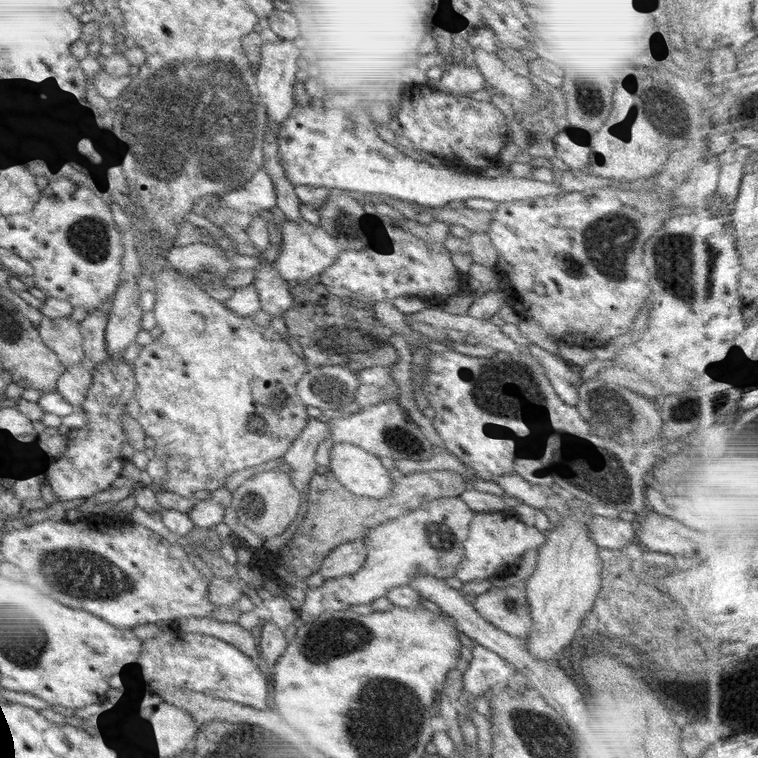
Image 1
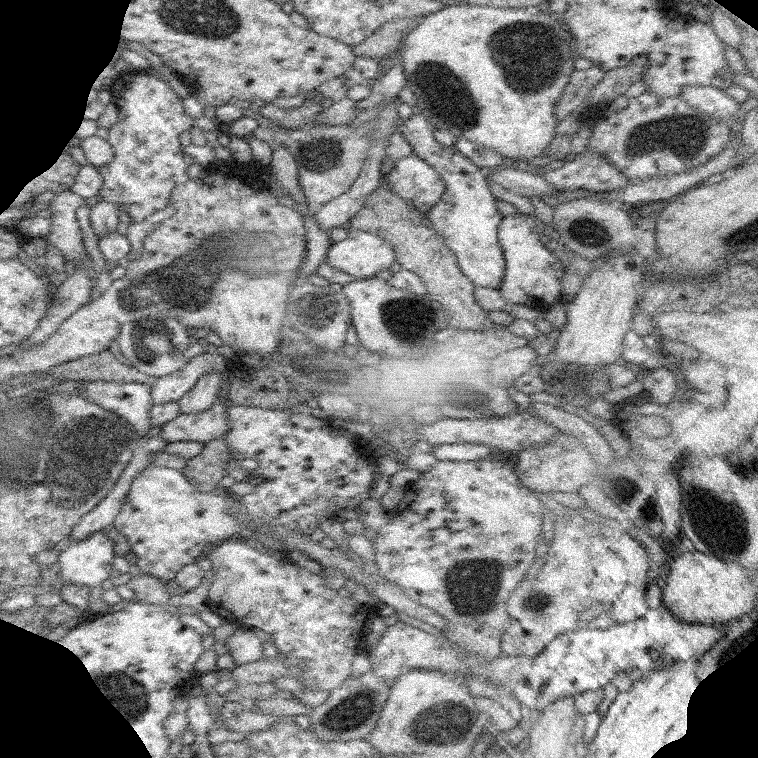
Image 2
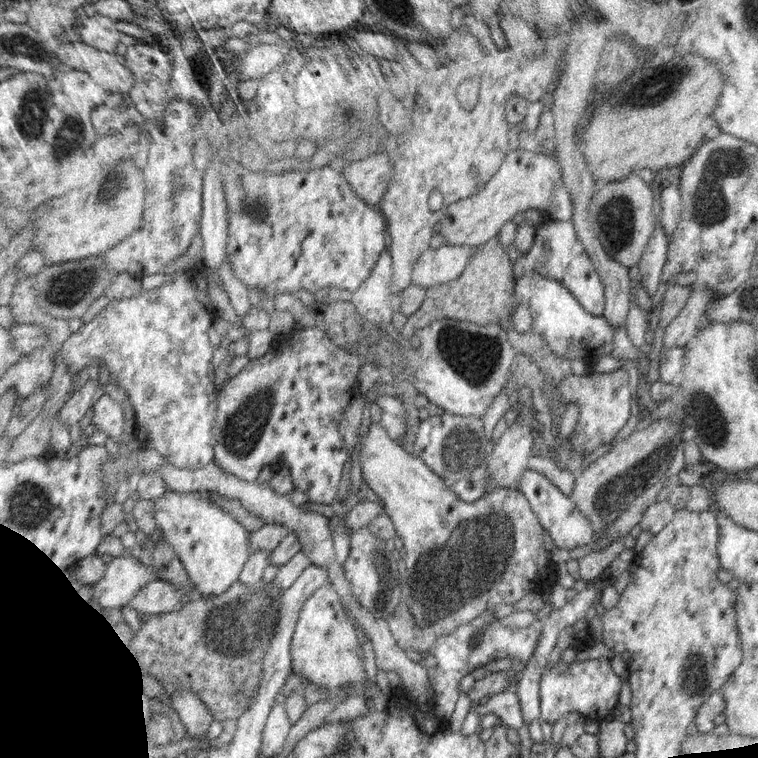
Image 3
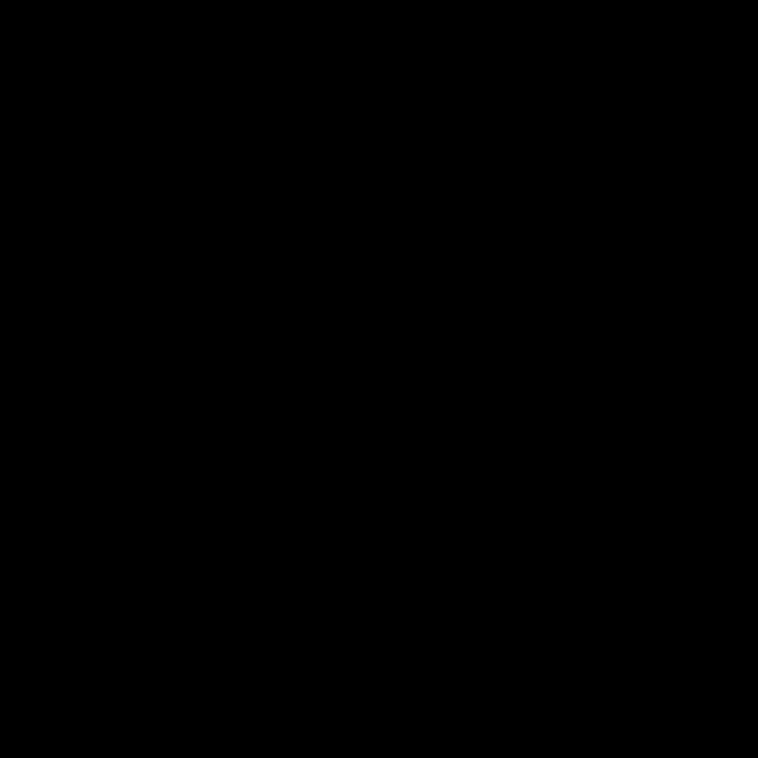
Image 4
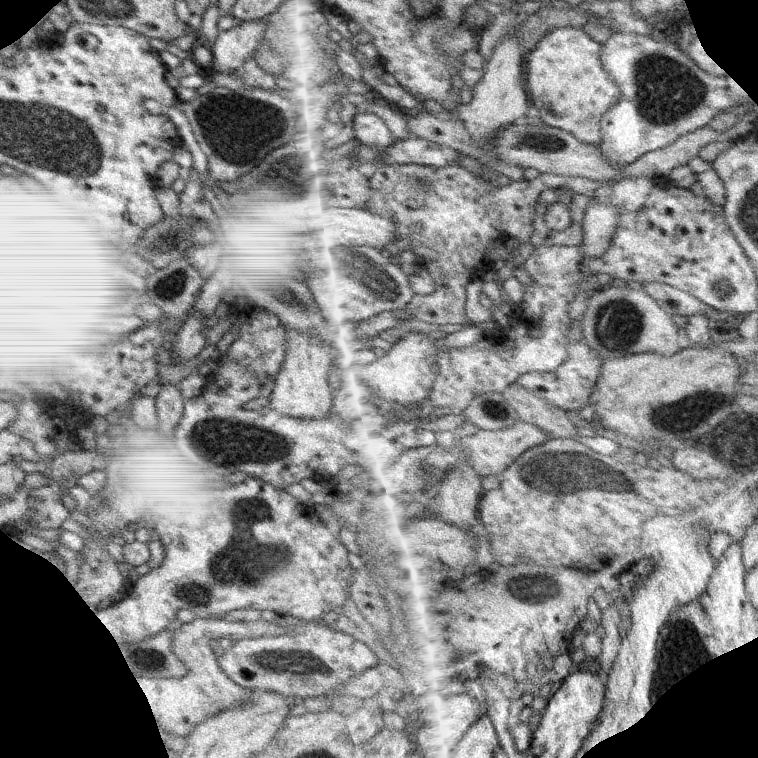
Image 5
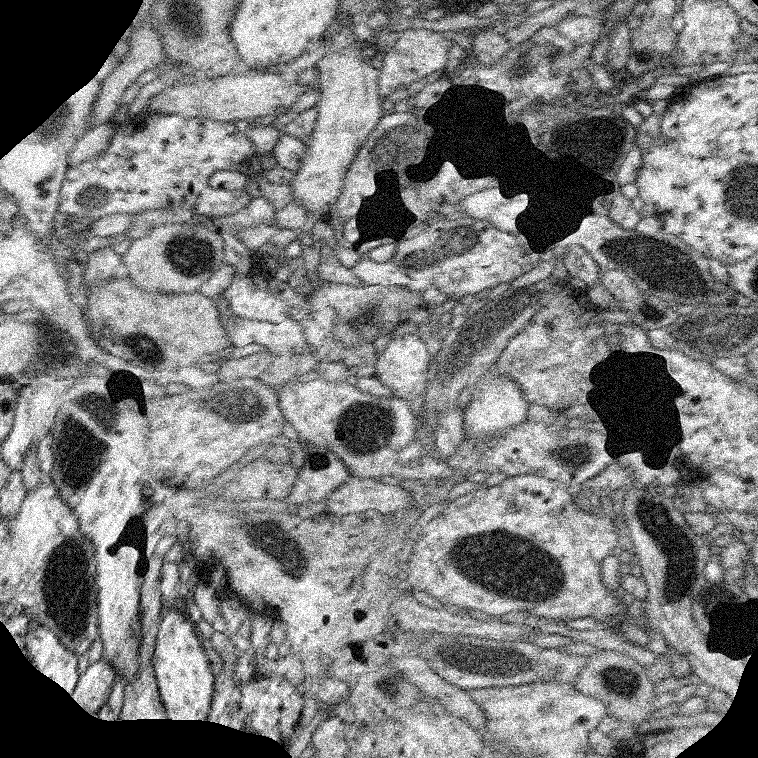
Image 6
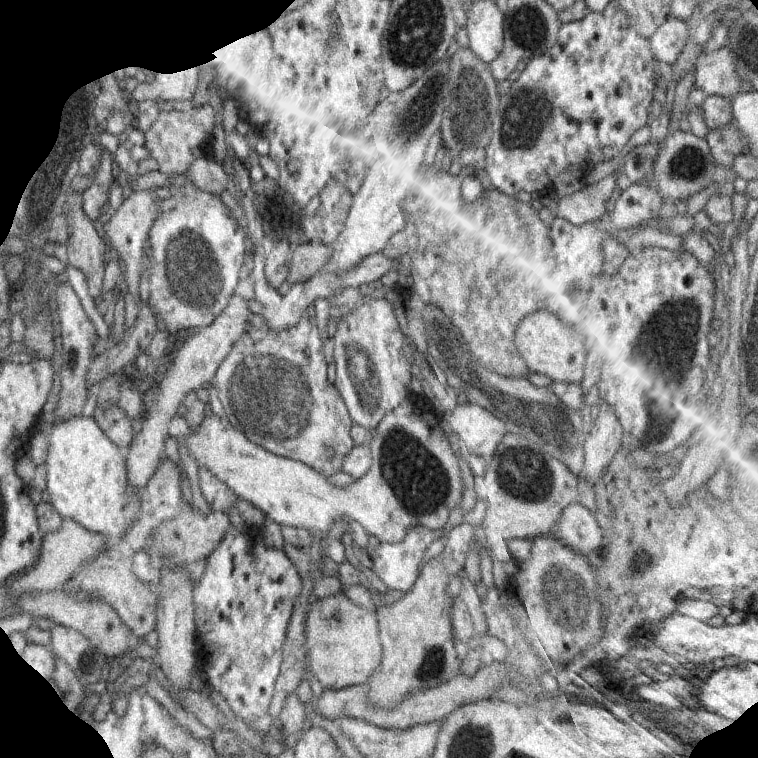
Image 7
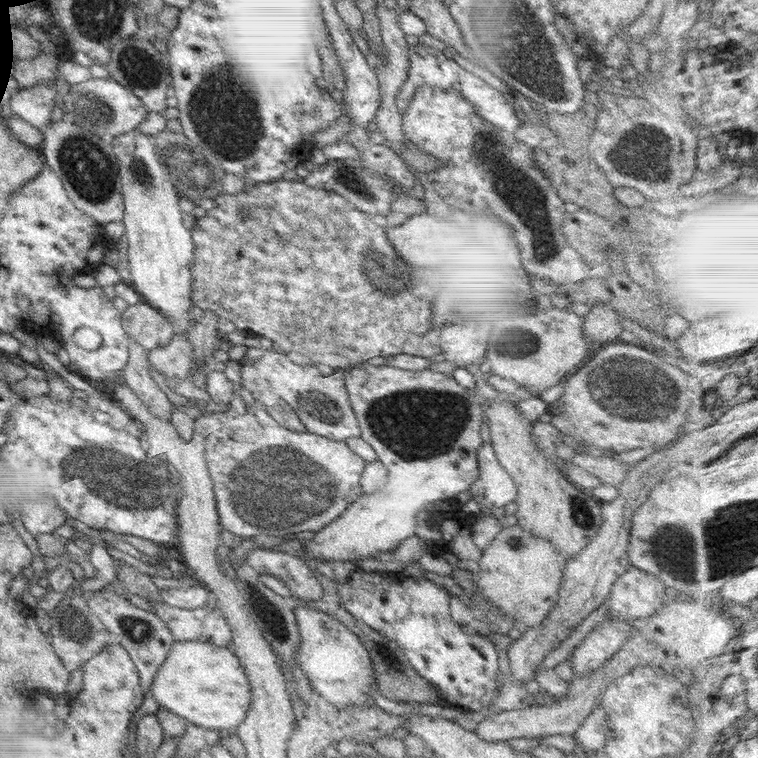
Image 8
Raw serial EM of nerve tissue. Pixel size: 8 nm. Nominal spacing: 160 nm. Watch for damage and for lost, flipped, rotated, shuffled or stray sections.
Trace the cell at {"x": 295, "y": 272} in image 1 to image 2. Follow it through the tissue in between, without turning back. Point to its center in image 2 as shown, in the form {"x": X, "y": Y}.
{"x": 203, "y": 427}

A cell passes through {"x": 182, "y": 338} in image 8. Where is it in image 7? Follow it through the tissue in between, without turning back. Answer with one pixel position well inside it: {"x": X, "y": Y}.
{"x": 308, "y": 258}

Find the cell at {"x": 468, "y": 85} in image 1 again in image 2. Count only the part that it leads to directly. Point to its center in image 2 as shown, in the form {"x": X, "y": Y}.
{"x": 245, "y": 646}

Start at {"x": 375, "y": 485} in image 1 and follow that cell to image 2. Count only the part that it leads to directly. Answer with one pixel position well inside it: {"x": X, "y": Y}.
{"x": 361, "y": 253}

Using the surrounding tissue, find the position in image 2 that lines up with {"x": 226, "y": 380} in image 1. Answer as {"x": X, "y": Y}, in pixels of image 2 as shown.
{"x": 223, "y": 261}

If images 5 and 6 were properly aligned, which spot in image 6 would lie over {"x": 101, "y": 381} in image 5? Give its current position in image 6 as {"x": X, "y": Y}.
{"x": 693, "y": 416}

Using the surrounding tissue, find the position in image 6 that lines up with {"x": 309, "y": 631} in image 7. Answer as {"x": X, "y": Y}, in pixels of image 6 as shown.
{"x": 181, "y": 233}

